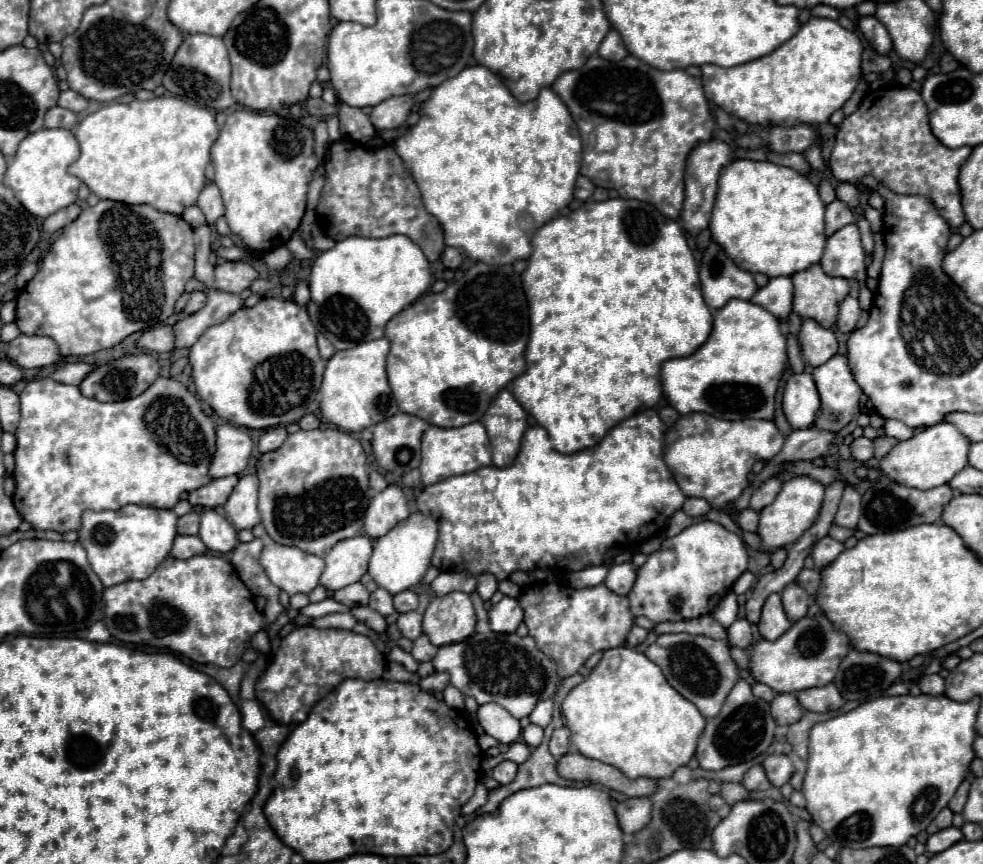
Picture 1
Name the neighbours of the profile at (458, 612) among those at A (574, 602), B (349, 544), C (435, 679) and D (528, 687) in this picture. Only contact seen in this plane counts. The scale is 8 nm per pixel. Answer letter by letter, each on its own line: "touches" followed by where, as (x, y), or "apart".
A: apart
B: apart
C: apart
D: touches (457, 642)

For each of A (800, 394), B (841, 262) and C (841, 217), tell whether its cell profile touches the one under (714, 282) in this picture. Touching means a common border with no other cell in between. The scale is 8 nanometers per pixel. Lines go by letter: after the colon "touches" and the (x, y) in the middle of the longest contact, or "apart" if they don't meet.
A: apart
B: apart
C: apart

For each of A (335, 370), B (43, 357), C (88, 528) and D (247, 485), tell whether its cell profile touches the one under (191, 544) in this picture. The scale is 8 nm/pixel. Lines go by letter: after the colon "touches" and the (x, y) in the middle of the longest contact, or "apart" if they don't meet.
A: apart
B: apart
C: touches (172, 544)
D: apart

